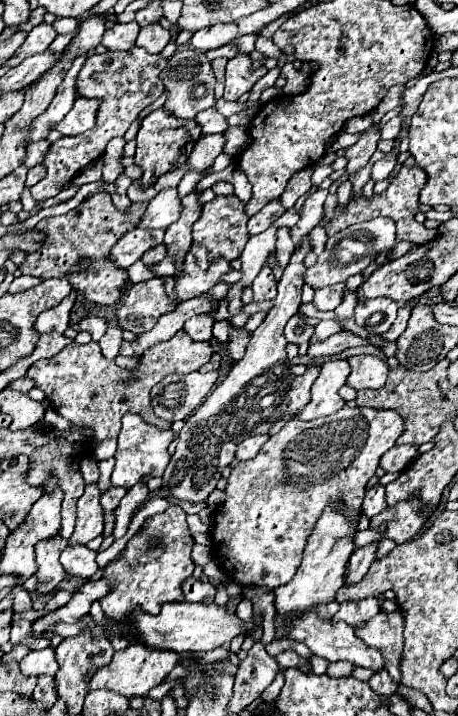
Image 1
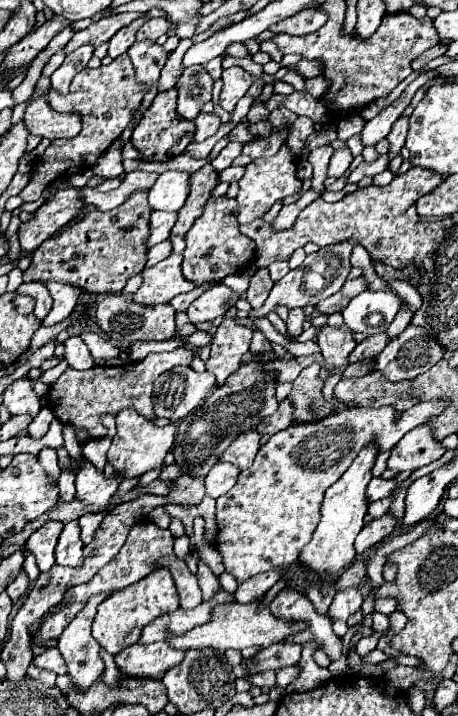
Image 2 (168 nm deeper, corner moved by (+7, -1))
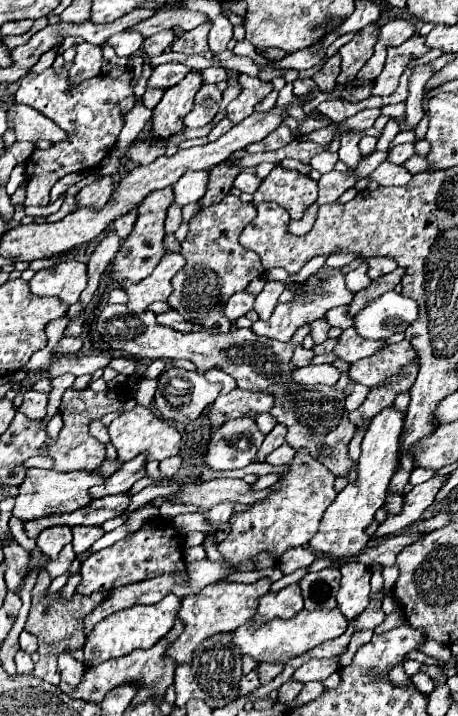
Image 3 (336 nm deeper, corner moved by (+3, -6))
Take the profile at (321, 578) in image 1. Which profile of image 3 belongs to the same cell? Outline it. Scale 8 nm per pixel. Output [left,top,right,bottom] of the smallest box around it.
[310,405,404,561]

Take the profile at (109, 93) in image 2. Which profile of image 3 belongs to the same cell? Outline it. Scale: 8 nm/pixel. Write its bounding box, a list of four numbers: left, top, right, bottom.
[16,67,134,207]

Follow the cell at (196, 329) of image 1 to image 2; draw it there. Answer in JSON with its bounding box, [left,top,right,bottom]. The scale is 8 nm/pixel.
[176,312,196,336]

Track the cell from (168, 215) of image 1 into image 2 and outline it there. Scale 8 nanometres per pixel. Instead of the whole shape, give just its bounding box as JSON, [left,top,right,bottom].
[148,172,188,212]

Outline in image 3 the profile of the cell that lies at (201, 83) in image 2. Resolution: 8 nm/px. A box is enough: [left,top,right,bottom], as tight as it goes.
[184,85,220,127]

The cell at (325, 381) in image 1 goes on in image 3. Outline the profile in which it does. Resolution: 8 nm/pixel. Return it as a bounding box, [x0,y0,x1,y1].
[334,327,386,359]

